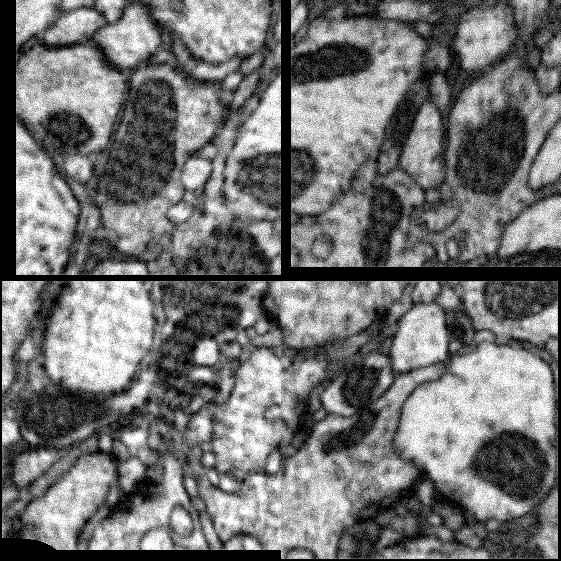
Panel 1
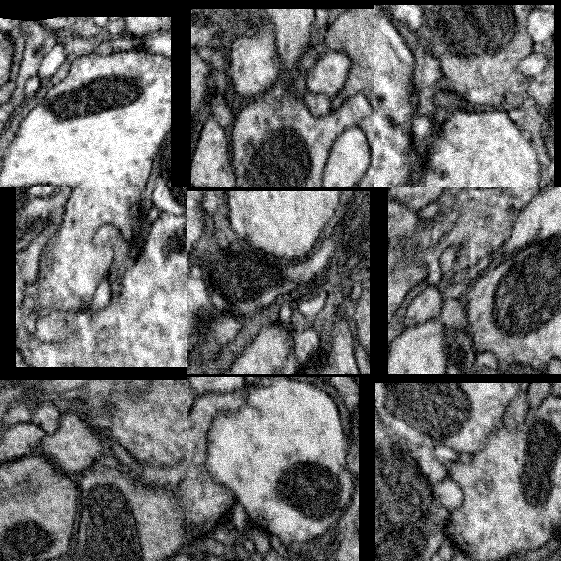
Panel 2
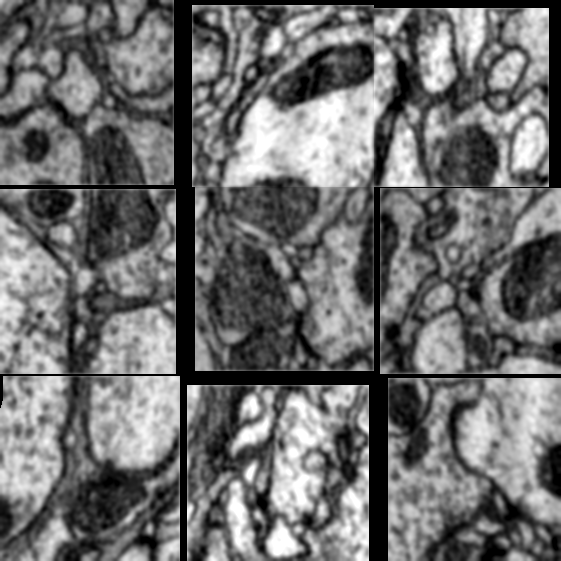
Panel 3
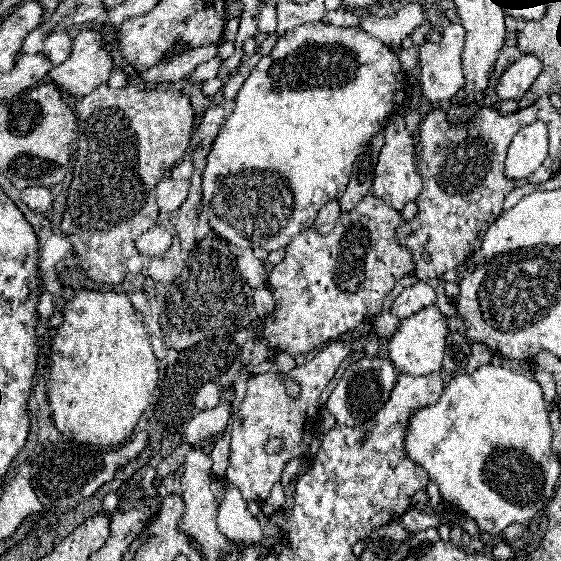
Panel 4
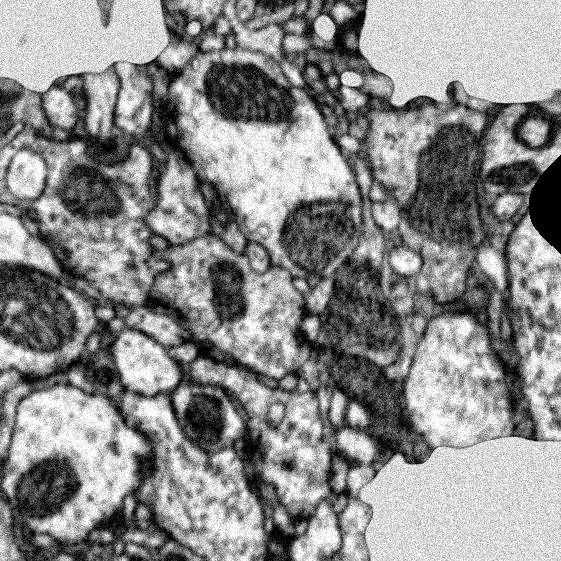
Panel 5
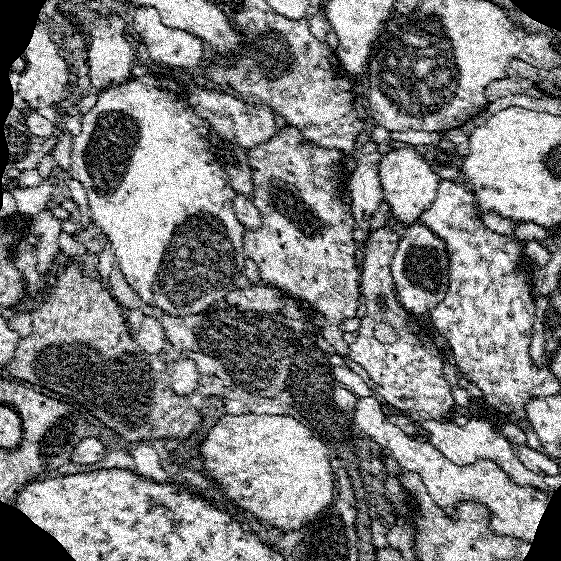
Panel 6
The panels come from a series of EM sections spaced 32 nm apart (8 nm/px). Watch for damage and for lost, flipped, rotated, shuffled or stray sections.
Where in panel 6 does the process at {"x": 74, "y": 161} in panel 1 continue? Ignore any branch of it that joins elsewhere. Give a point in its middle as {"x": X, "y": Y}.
{"x": 90, "y": 450}

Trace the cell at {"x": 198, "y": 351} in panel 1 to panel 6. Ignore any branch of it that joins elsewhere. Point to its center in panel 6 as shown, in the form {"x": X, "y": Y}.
{"x": 345, "y": 399}

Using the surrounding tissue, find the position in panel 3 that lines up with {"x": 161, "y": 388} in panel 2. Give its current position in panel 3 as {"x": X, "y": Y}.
{"x": 146, "y": 22}

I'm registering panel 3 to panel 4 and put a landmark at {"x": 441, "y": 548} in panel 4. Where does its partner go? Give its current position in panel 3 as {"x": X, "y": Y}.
{"x": 514, "y": 554}

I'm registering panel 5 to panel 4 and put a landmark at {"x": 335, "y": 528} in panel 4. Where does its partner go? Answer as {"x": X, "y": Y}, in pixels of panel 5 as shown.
{"x": 225, "y": 548}

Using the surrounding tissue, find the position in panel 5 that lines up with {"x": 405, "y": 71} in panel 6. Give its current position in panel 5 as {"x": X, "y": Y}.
{"x": 29, "y": 300}

